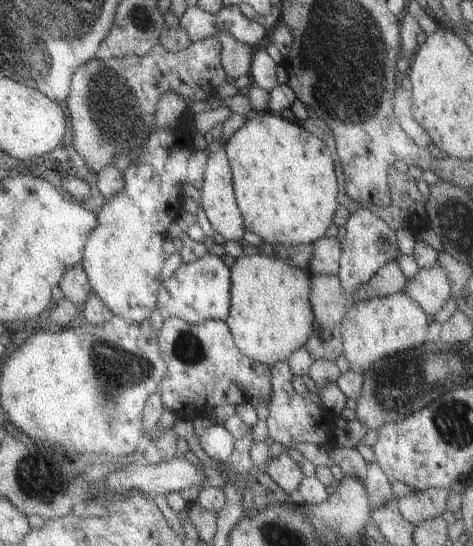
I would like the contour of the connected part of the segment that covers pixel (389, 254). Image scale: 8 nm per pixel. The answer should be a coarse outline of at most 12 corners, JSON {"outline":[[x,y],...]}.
{"outline":[[365,206],[350,213],[337,279],[345,295],[399,256],[396,235]]}

